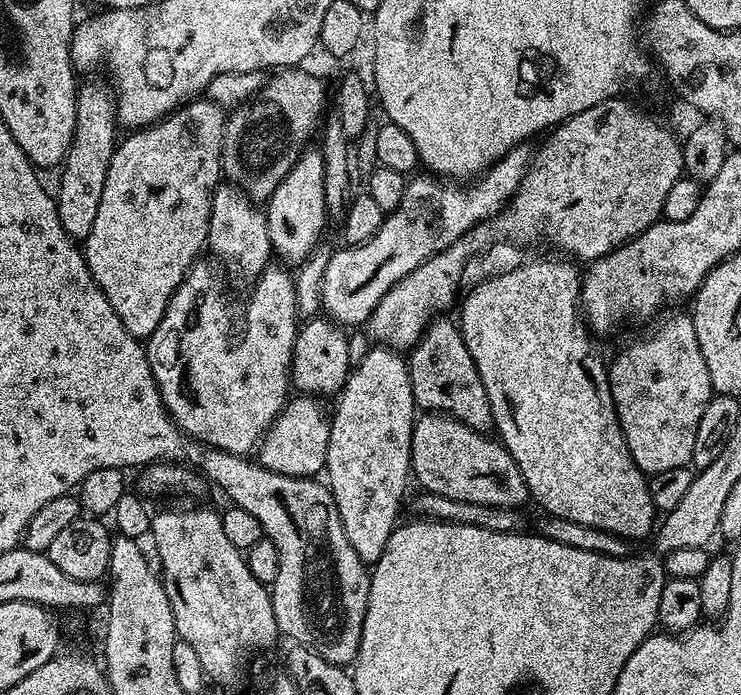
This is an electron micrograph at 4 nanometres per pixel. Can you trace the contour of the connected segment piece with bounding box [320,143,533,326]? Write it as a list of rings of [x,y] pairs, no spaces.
[[[527,143],[514,146],[501,160],[494,162],[471,182],[453,182],[435,174],[413,175],[404,185],[402,200],[398,202],[393,212],[385,215],[382,226],[371,238],[361,244],[337,247],[333,251],[330,263],[322,274],[320,307],[326,313],[327,319],[341,326],[367,325],[368,319],[372,317],[372,311],[376,309],[378,302],[386,294],[386,290],[394,286],[394,282],[398,282],[406,274],[422,266],[422,262],[426,262],[437,252],[449,248],[454,242],[467,235],[477,224],[494,216],[512,199],[532,161],[533,149],[528,147]]]

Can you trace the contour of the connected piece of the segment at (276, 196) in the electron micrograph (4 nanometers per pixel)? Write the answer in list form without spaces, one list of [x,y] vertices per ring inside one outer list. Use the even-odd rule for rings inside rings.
[[[305,150],[301,152],[292,169],[286,174],[286,178],[282,178],[282,182],[278,182],[274,194],[266,202],[266,215],[272,251],[277,257],[281,256],[285,260],[285,262],[283,261],[285,265],[300,265],[308,257],[310,250],[314,250],[314,246],[321,243],[323,236],[320,235],[324,232],[324,220],[327,221],[329,219],[329,214],[326,210],[326,193],[322,191],[323,173],[324,155],[321,152],[318,150]]]

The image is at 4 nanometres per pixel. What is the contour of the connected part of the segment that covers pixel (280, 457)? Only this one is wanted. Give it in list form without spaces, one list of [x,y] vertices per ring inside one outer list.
[[[296,394],[285,403],[276,421],[258,445],[258,463],[274,474],[294,478],[316,478],[325,471],[326,450],[330,442],[330,416],[319,399],[311,394]]]

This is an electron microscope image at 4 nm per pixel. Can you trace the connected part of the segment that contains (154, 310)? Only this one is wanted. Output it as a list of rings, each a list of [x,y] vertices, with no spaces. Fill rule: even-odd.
[[[207,98],[190,100],[176,111],[168,113],[163,120],[157,120],[155,124],[149,124],[147,128],[133,131],[125,140],[123,137],[117,143],[116,152],[110,158],[110,166],[106,170],[106,182],[102,186],[102,202],[98,202],[98,215],[94,217],[94,227],[90,229],[90,234],[82,242],[82,251],[94,282],[98,282],[102,294],[106,294],[110,306],[114,306],[118,318],[122,318],[122,326],[126,326],[126,330],[131,336],[137,338],[151,336],[152,331],[158,326],[158,322],[162,322],[162,314],[166,314],[166,306],[170,302],[170,298],[176,293],[180,283],[193,271],[192,263],[199,258],[200,251],[202,253],[205,251],[208,243],[212,194],[222,180],[220,151],[224,145],[225,119],[225,109],[212,100]]]

